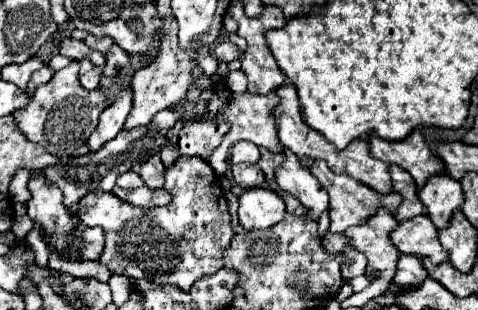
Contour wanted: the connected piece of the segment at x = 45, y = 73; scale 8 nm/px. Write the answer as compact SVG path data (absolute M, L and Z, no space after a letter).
M45 65L45 67L39 69L39 71L35 71L33 77L31 77L31 81L29 81L29 85L27 85L27 89L25 89L25 93L31 95L41 83L47 83L47 81L53 77L53 73L55 73L55 71L53 71L49 65Z

